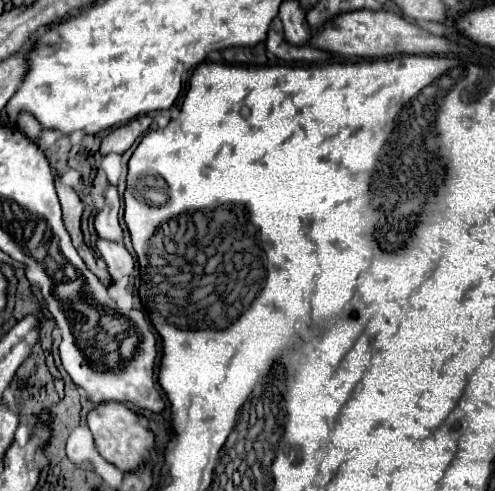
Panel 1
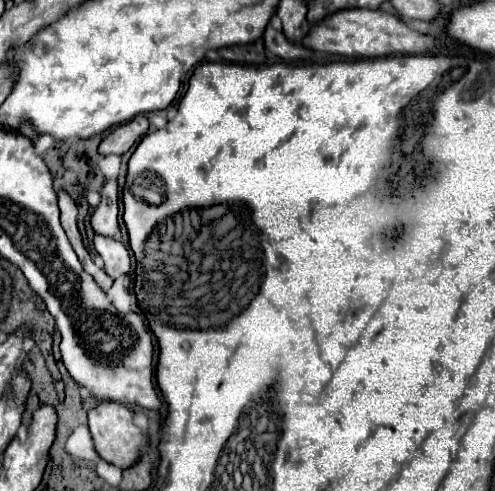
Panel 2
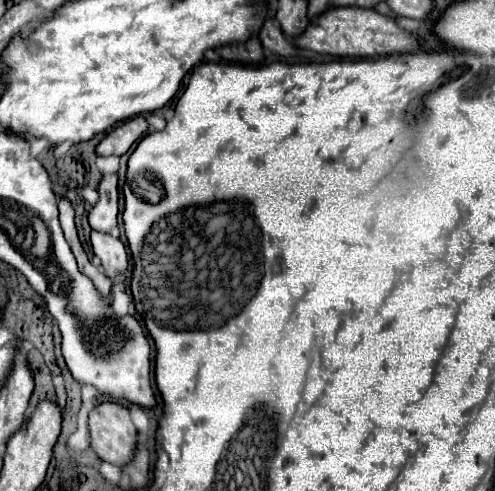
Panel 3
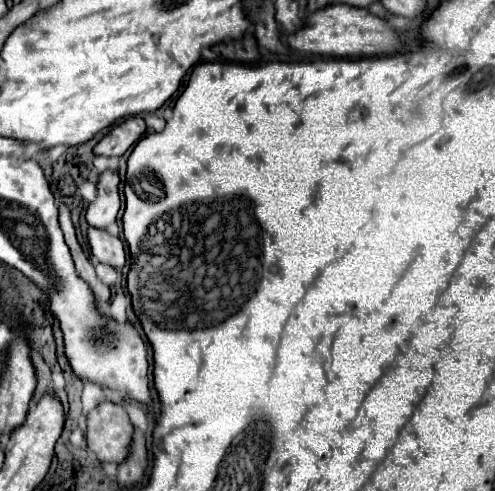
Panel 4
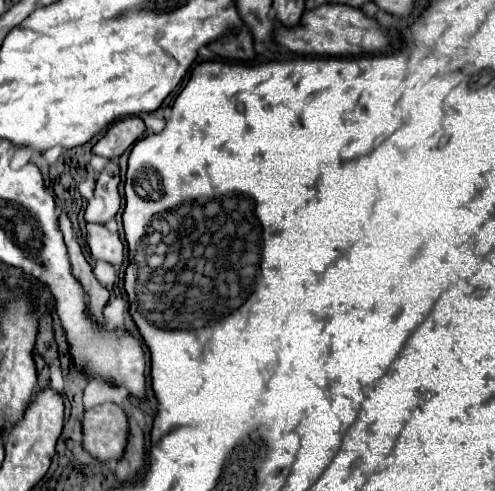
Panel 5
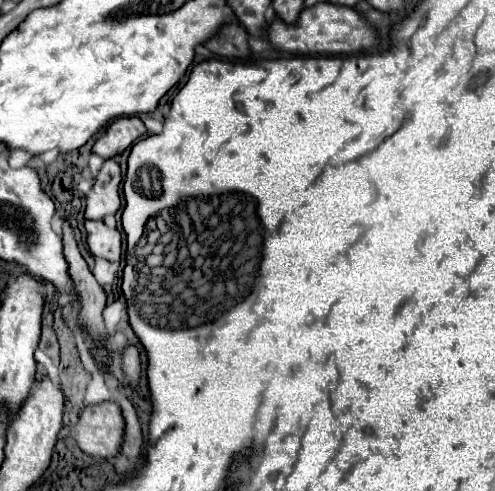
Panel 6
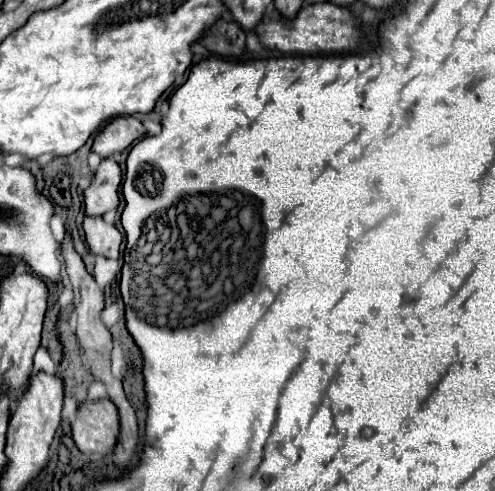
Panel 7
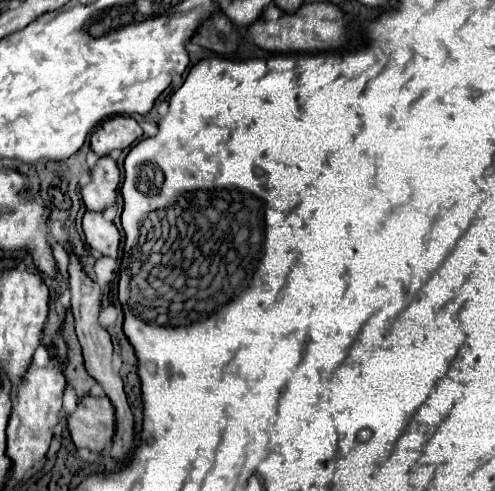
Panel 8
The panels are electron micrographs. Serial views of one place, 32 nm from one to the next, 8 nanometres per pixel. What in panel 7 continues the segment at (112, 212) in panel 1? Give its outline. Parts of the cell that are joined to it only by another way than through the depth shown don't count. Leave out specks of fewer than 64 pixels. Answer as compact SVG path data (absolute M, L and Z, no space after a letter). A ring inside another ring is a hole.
M106 158L96 170L96 176L88 190L84 192L86 216L104 216L118 208L118 186L120 186L120 166L116 160Z

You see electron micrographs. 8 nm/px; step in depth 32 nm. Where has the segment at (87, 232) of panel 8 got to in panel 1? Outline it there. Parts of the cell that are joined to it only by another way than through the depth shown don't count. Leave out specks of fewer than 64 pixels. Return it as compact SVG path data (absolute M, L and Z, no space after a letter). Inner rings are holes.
M98 240L96 246L98 246L100 256L106 260L108 272L110 272L112 278L120 280L120 278L130 278L134 274L134 270L136 270L134 258L122 244L108 242L108 240Z

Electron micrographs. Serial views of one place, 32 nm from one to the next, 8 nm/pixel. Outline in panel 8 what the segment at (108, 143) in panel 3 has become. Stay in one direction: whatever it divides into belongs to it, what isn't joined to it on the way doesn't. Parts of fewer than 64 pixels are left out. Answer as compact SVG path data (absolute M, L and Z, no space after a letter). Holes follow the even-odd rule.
M114 116L92 134L92 150L98 156L108 156L112 150L124 150L142 138L140 124L130 116Z

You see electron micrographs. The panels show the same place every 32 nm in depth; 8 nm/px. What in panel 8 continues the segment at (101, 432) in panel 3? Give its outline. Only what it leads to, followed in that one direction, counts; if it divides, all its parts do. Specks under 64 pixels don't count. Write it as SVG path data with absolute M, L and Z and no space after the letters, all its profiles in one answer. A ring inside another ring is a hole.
M86 396L68 418L68 428L76 448L88 448L90 452L102 454L116 434L116 410L106 396Z

